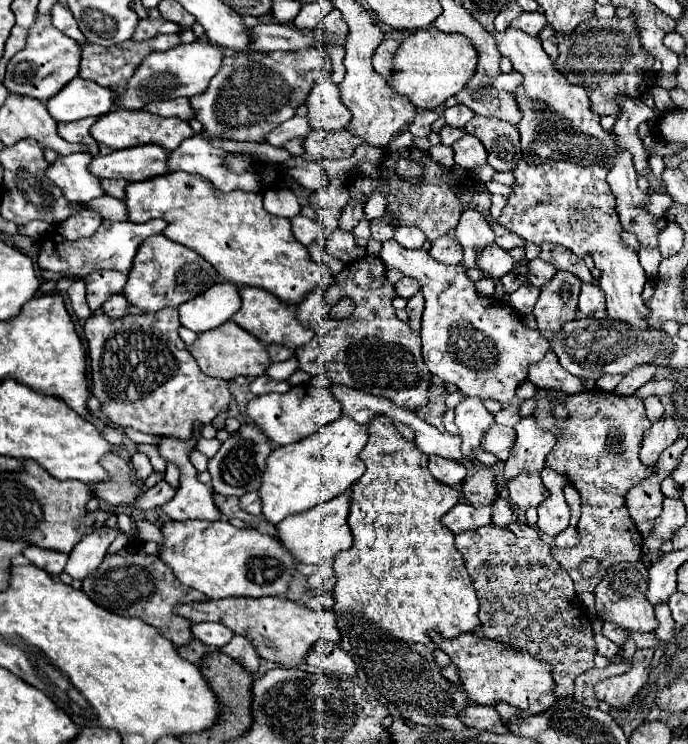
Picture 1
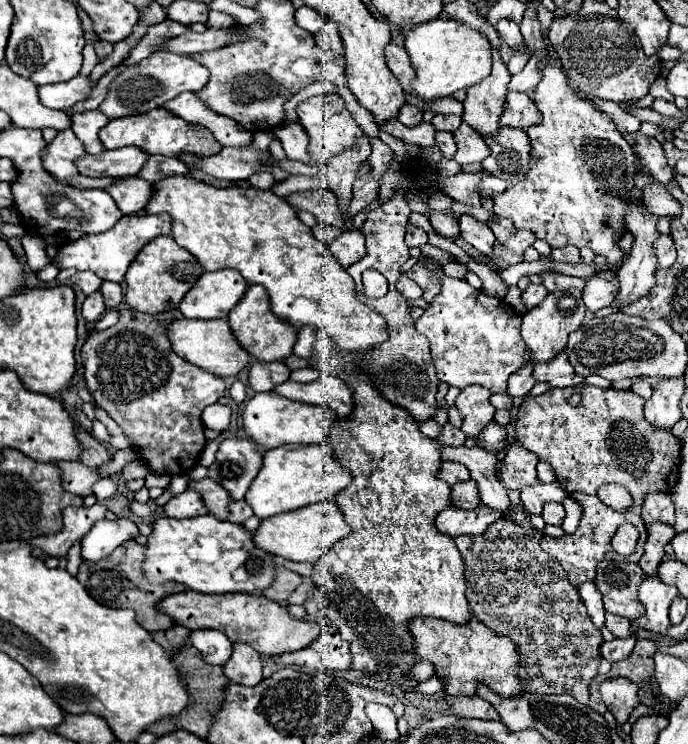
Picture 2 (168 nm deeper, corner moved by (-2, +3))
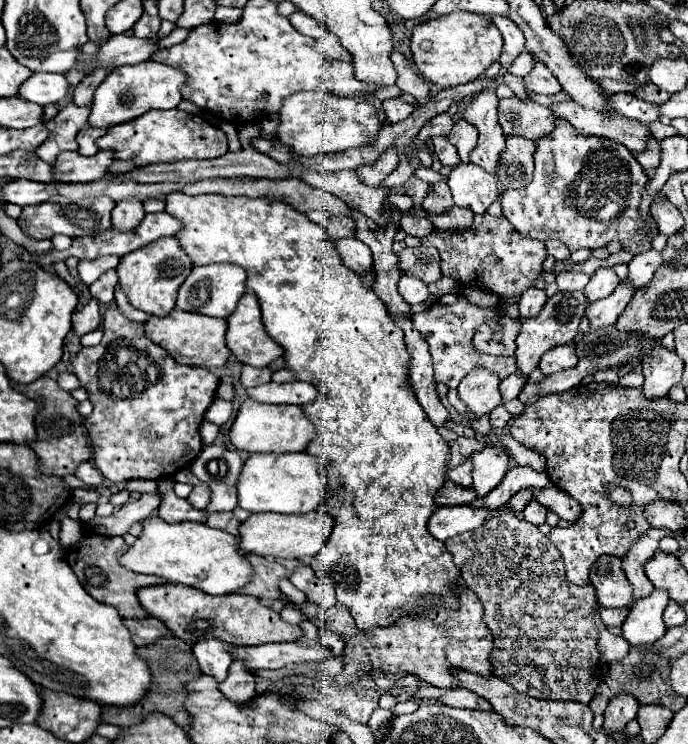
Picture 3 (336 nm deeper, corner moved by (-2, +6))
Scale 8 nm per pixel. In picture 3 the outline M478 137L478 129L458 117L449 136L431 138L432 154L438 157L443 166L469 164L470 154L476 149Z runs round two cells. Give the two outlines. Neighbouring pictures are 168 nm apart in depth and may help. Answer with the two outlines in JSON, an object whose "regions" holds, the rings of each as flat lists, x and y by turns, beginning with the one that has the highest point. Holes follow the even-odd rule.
{"regions":[[[458,117,452,128,452,133,447,137,450,143,455,146,461,164,471,163,470,154,477,146,478,129,466,122,466,120,463,120,462,117]],[[435,137,432,140,432,154,438,157,438,160,442,162,443,166,456,167,461,164,455,146,450,143,448,137]]]}

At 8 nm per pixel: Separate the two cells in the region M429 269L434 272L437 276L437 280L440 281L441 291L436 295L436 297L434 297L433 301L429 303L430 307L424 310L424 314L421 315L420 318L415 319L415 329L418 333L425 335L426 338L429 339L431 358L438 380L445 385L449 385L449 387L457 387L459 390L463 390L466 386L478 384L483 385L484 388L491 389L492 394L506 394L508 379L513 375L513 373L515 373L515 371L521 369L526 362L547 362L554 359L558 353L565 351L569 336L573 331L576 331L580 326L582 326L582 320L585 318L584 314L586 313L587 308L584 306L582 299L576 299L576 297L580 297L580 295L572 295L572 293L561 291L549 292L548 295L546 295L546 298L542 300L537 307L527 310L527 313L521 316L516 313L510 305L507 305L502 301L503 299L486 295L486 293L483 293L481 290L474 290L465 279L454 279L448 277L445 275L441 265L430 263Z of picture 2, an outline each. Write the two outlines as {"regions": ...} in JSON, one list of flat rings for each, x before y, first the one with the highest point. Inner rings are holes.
{"regions":[[[437,263,429,264,429,269,434,272,437,276,437,280,440,281,441,291,434,297,433,301,430,302,430,307,424,310,424,314,421,315,420,318,415,319,415,329,421,335,425,335,427,339,429,339,429,348,431,352,431,358,433,361,433,365,435,371,437,373,437,377,439,382,444,383,445,385,449,385,449,387,457,387,459,390,463,390,466,386,469,385,483,385,484,388,491,389,492,394,506,394,507,391,507,383,508,379,515,373,521,369,521,367,526,362,533,362,533,357,530,354,530,351,527,349,526,344,524,344,524,340,521,337,521,324,522,324,522,316,516,313,514,309,511,308,510,305,507,305,503,299,498,299,497,297,493,297,491,295,486,295,481,290,474,290,472,286,465,279,454,279,445,275,443,267]],[[549,292,537,307,527,310,522,316,521,337,533,357,533,362,547,362,565,351,569,336,582,326,587,308,580,295,567,292]]]}

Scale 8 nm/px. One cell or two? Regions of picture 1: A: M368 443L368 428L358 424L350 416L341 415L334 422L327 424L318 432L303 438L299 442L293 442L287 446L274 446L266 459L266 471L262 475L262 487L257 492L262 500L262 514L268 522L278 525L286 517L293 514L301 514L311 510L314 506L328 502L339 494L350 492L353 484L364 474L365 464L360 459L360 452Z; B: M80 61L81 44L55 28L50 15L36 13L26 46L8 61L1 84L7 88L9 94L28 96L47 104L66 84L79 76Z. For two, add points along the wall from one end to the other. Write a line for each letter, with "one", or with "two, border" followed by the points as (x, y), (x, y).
A: one
B: one

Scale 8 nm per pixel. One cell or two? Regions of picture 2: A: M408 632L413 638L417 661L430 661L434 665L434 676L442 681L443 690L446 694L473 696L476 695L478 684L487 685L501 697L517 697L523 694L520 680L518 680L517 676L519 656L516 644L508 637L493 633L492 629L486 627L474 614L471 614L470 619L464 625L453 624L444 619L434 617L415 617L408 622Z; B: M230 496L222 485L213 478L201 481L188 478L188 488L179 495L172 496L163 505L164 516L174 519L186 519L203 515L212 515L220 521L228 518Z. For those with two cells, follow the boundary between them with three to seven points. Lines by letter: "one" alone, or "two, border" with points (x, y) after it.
A: one
B: two, border (188, 488), (191, 487), (195, 490), (209, 513)

